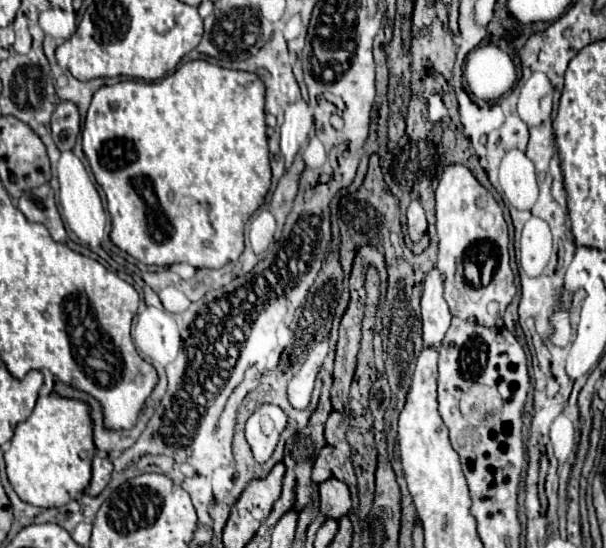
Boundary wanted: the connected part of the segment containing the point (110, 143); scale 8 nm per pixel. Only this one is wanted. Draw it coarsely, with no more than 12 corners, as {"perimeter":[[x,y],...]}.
{"perimeter":[[183,63],[101,87],[111,241],[221,269],[271,183],[265,85]]}

